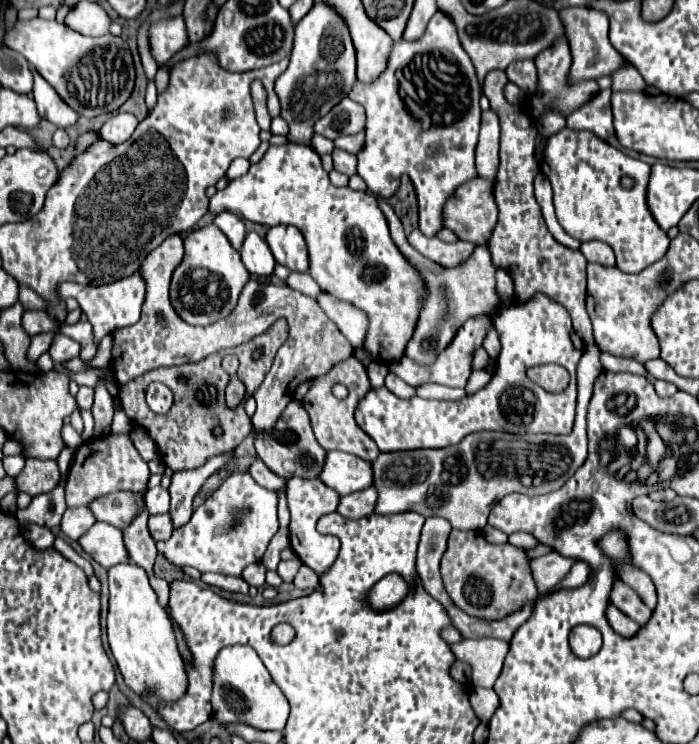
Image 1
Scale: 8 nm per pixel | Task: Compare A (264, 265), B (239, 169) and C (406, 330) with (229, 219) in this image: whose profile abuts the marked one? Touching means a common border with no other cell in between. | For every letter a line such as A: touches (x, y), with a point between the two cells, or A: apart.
A: touches (243, 241)
B: apart
C: touches (232, 212)

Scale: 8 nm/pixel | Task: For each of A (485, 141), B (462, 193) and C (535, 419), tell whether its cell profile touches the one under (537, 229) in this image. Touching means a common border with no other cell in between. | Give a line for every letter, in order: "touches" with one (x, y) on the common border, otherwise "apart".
A: touches (498, 142)
B: touches (497, 211)
C: touches (562, 306)

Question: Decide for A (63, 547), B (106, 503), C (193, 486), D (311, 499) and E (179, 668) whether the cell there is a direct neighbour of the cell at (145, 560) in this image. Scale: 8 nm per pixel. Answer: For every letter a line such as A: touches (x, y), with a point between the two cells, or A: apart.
A: apart
B: touches (134, 518)
C: apart
D: apart
E: touches (141, 567)

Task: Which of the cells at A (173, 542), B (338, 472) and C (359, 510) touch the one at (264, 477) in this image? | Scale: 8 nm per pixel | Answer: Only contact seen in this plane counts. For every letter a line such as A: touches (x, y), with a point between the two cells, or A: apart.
A: touches (260, 485)
B: apart
C: apart

